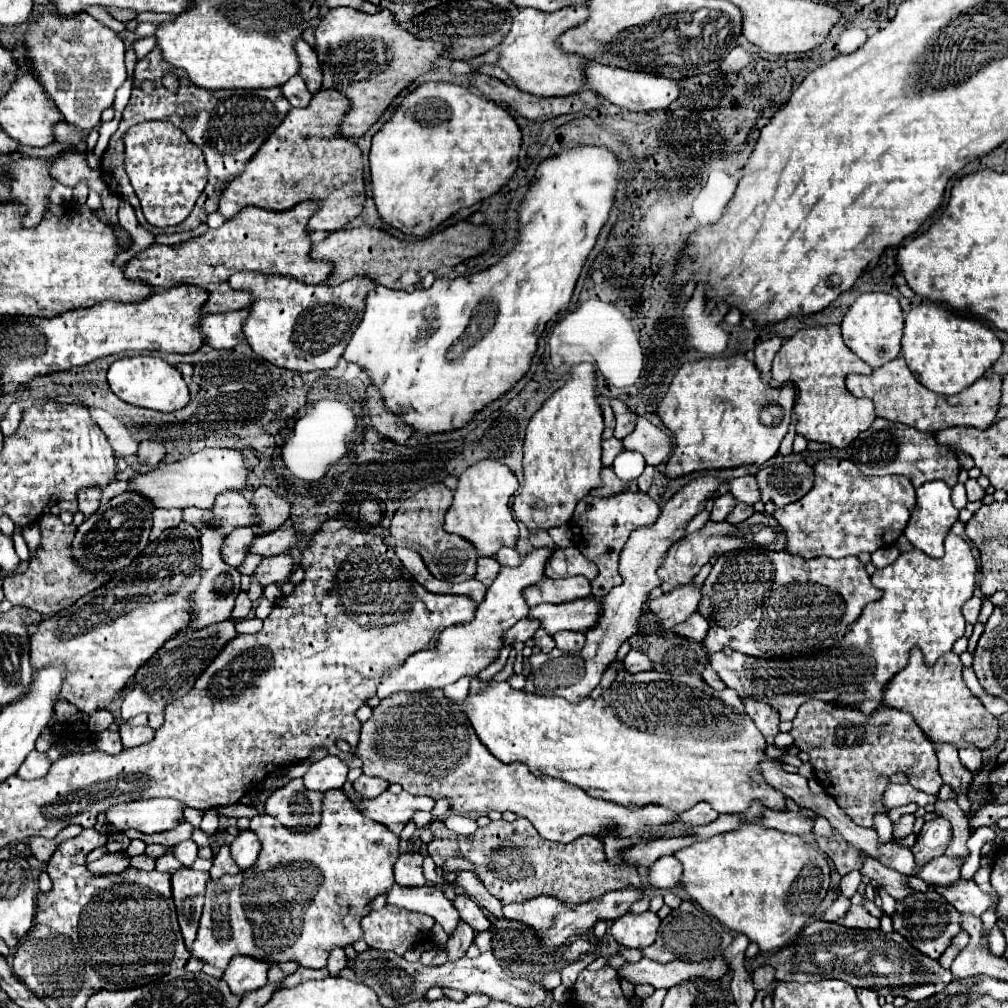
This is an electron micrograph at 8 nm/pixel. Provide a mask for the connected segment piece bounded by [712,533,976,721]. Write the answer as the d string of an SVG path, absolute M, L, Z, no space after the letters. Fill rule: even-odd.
M948 533L944 557L932 559L920 549L912 549L902 553L892 565L878 569L872 575L872 585L884 593L882 599L862 611L856 625L850 627L840 643L800 657L760 659L738 651L730 655L716 653L712 667L726 687L734 689L742 699L772 697L770 703L782 721L792 721L798 707L812 697L836 705L840 693L852 691L864 693L864 701L860 701L858 709L872 713L872 709L880 707L882 693L892 675L908 665L914 647L924 651L924 663L930 667L940 655L952 651L954 641L964 635L966 623L960 609L974 593L976 561L970 545L958 535Z

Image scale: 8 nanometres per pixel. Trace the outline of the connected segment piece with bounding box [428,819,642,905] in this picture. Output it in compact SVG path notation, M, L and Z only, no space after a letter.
M504 819L492 821L488 827L470 835L458 835L446 829L446 825L440 821L432 821L430 829L434 839L428 843L428 853L434 863L442 869L450 857L472 861L474 875L482 881L488 893L504 903L520 903L540 895L550 895L560 901L568 901L570 905L578 905L602 897L608 891L618 891L624 887L642 889L636 867L610 867L604 861L604 847L598 837L580 837L568 845L552 843L542 839L526 819L516 819L512 823Z

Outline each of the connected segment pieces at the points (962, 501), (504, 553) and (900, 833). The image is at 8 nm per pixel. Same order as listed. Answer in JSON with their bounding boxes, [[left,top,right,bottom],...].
[[952,483,968,509],[496,547,522,567],[894,815,914,841]]

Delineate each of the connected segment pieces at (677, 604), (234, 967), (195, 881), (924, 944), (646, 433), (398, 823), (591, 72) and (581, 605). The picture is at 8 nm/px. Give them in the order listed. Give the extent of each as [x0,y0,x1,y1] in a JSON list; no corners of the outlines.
[[648,583,700,631],[224,955,272,995],[172,867,210,951],[892,887,960,959],[622,417,672,467],[358,791,434,835],[586,63,682,111],[530,597,600,635]]

